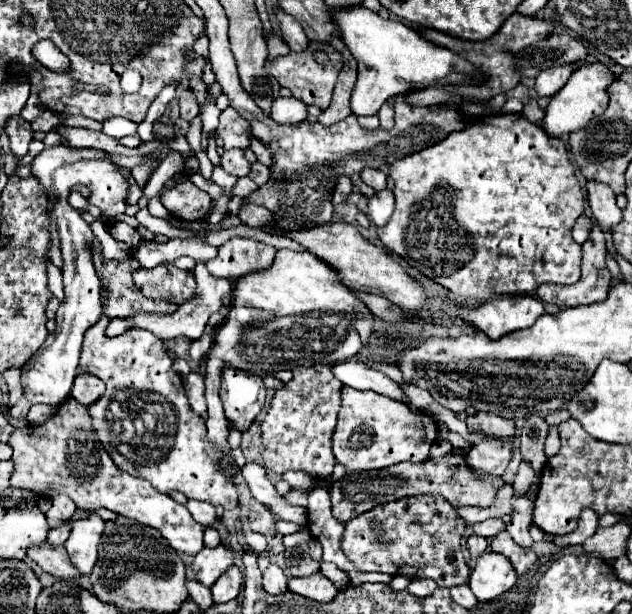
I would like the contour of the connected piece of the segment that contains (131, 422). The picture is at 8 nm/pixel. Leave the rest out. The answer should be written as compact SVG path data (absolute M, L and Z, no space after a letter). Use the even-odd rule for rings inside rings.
M100 318L86 332L86 338L82 344L82 356L80 356L80 368L84 372L90 372L90 374L102 378L102 382L106 384L106 392L102 394L102 398L98 402L94 402L94 406L88 406L90 416L94 418L94 430L98 430L98 438L102 442L102 446L106 446L108 454L114 458L114 462L120 470L126 470L128 474L134 474L140 478L146 478L160 492L168 494L172 490L178 490L186 498L202 500L202 502L208 502L212 506L222 506L224 510L236 508L238 506L236 486L218 468L222 454L208 440L204 418L198 416L190 408L188 398L184 394L184 382L182 382L178 372L176 372L176 380L174 380L172 360L166 354L162 340L156 338L152 332L140 330L140 328L136 332L132 330L132 332L124 332L116 338L108 338L108 336L104 336L108 322L110 322L108 318ZM146 414L150 414L152 418L170 418L170 436L160 434L156 430L148 432L146 426L142 424L142 416L146 416Z

